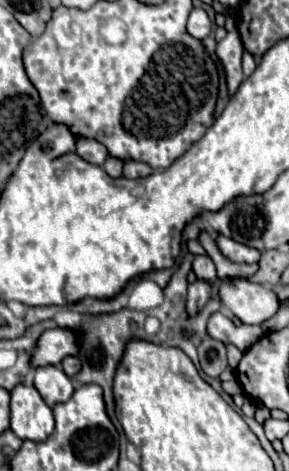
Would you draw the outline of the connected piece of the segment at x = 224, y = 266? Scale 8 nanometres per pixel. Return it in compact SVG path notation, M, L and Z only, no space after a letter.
M202 233L200 243L202 243L202 247L208 251L210 259L216 263L218 277L220 277L222 281L224 281L224 279L232 279L232 277L244 277L244 279L248 279L248 277L252 277L252 275L258 271L258 263L240 265L240 263L232 263L230 259L226 259L226 257L218 251L216 243L208 237L208 233Z

